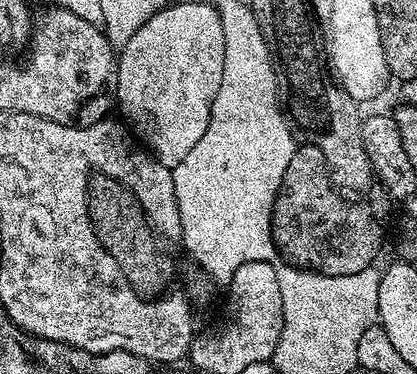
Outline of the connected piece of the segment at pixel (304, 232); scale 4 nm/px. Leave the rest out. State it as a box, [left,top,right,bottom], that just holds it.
[273,145,390,276]

